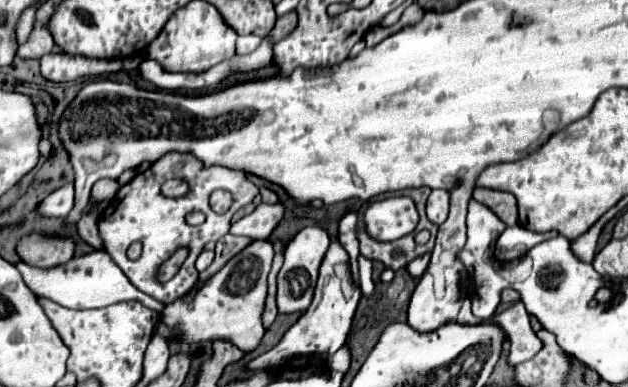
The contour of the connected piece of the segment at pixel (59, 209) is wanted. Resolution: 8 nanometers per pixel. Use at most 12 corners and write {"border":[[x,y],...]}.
{"border":[[73,185],[49,193],[41,217],[65,217],[73,209]]}

